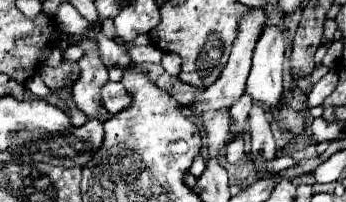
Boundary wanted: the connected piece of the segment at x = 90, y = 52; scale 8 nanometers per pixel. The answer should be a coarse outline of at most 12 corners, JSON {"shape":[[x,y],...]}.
{"shape":[[97,37],[75,41],[83,49],[73,99],[89,117],[105,121],[99,87],[109,79]]}

